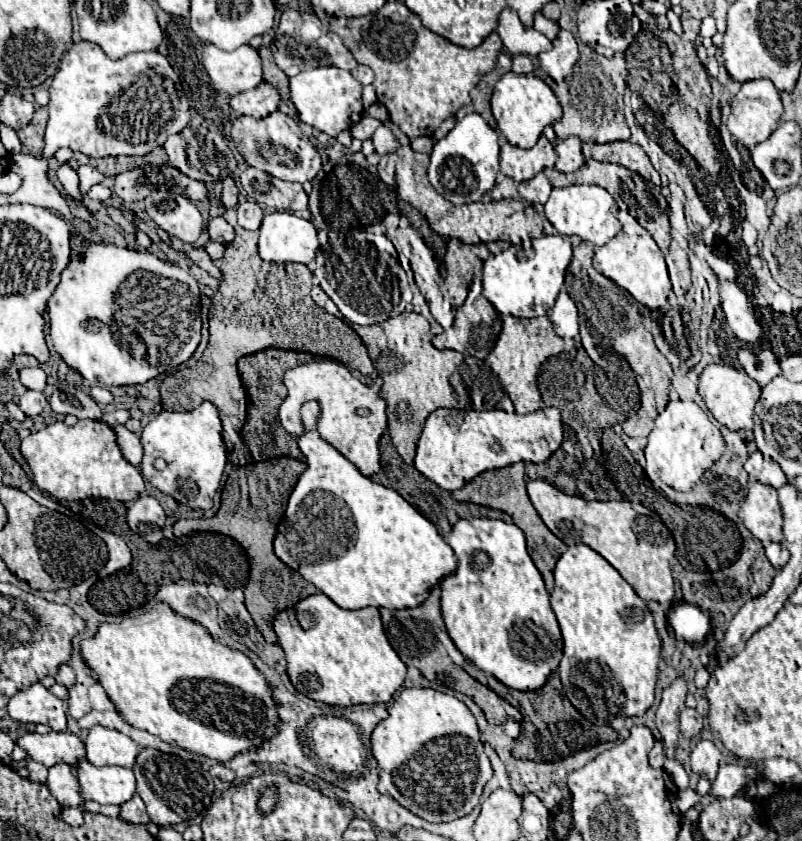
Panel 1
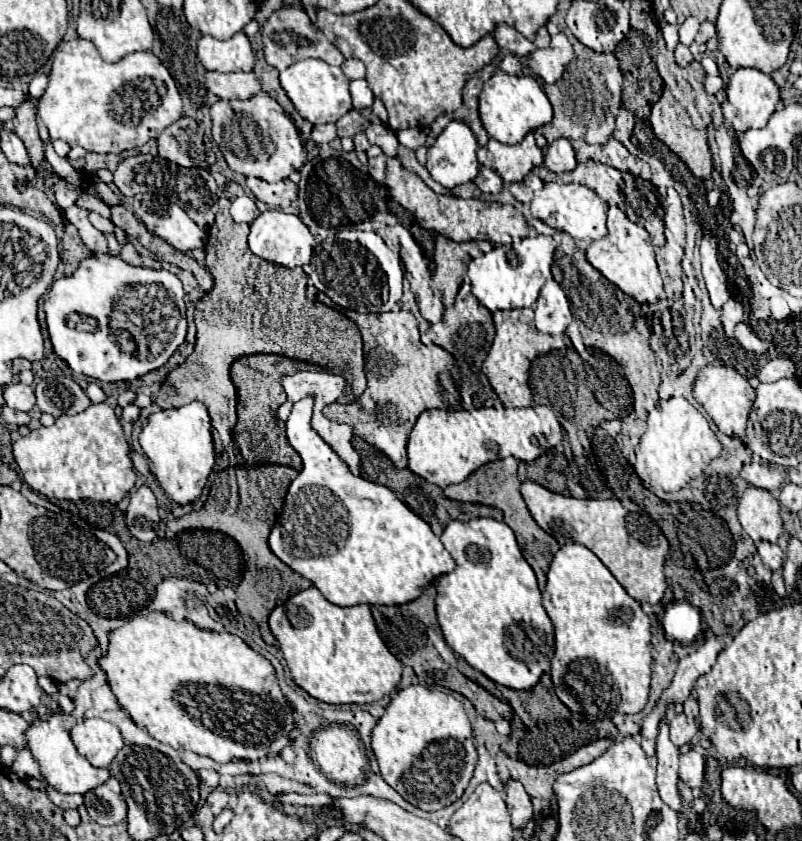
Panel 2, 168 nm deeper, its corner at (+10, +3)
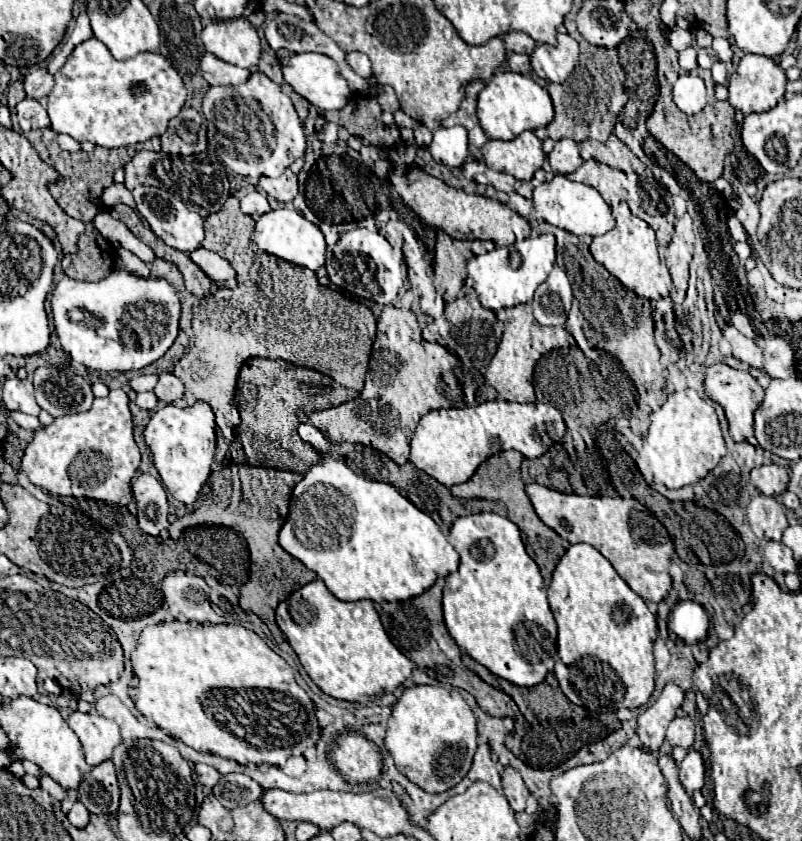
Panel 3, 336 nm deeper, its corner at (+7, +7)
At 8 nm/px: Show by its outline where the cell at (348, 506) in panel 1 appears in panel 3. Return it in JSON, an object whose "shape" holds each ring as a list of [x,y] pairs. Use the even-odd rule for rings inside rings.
{"shape":[[[299,424],[297,430],[301,440],[315,448],[321,462],[295,486],[289,516],[279,532],[279,546],[313,570],[335,598],[403,602],[459,568],[459,554],[431,516],[415,508],[395,486],[355,474],[333,456],[331,444],[315,426]]]}

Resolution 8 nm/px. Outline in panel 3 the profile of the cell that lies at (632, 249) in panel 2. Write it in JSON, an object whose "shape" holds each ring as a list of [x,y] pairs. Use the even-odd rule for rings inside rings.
{"shape":[[[625,202],[613,208],[613,216],[617,220],[615,228],[603,234],[603,238],[593,238],[589,246],[593,258],[599,264],[603,264],[615,278],[623,282],[623,286],[633,290],[637,296],[643,296],[647,300],[659,300],[667,296],[671,288],[671,276],[669,276],[667,266],[661,260],[659,262],[657,240],[655,240],[653,228],[641,218],[633,216]]]}

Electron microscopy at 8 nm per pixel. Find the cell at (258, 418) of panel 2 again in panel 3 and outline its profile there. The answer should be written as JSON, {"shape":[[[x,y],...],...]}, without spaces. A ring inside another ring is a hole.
{"shape":[[[249,358],[241,370],[239,370],[239,380],[237,380],[237,394],[235,394],[235,404],[241,414],[241,424],[237,426],[237,436],[241,440],[245,456],[251,466],[267,466],[267,468],[277,468],[277,470],[291,470],[305,474],[311,466],[319,462],[319,454],[299,438],[297,426],[297,410],[303,406],[309,414],[315,410],[339,406],[347,402],[349,398],[357,398],[359,392],[349,390],[341,384],[337,384],[333,378],[305,368],[305,366],[295,366],[287,360],[269,360],[269,358]],[[309,382],[309,384],[327,384],[331,386],[329,392],[317,398],[307,398],[301,390],[299,384]]]}

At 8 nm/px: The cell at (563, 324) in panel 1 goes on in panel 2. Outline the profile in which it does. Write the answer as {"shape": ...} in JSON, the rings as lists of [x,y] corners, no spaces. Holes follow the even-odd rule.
{"shape":[[[548,280],[540,290],[540,296],[534,306],[534,322],[540,332],[546,334],[564,334],[566,326],[572,322],[570,302],[556,280]]]}

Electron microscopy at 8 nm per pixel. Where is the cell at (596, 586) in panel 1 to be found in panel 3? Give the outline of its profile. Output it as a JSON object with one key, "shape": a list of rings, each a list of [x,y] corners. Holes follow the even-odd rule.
{"shape":[[[591,544],[569,546],[553,572],[547,596],[557,623],[557,664],[561,664],[561,672],[565,672],[565,680],[569,680],[569,688],[577,688],[577,696],[585,700],[585,708],[601,714],[613,712],[615,708],[633,710],[647,704],[655,678],[653,642],[659,636],[657,622],[643,598],[625,584],[611,562]]]}

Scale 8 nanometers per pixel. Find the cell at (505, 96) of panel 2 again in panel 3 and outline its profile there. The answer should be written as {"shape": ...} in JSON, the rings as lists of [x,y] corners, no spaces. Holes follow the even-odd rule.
{"shape":[[[497,72],[485,88],[479,92],[477,116],[481,128],[489,138],[513,140],[525,130],[537,130],[553,120],[553,102],[545,88],[541,88],[533,78],[521,76],[517,72]]]}

